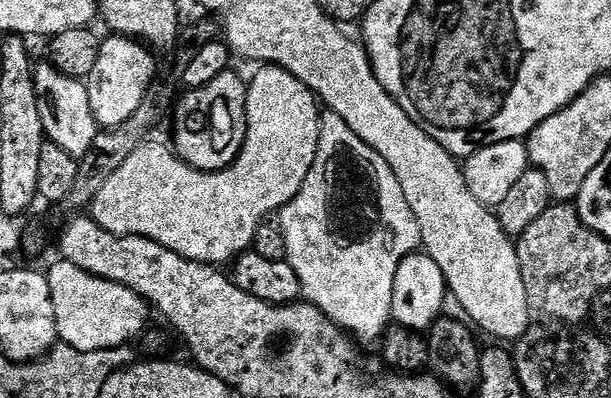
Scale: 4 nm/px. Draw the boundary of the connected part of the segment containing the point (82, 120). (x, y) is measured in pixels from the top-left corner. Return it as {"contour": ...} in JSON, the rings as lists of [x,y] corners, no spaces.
{"contour":[[[38,64],[34,68],[34,87],[43,135],[60,148],[64,148],[68,156],[82,159],[92,149],[92,140],[96,140],[100,129],[98,121],[92,116],[92,104],[88,100],[86,82],[72,76],[64,76],[64,72],[52,65]]]}

